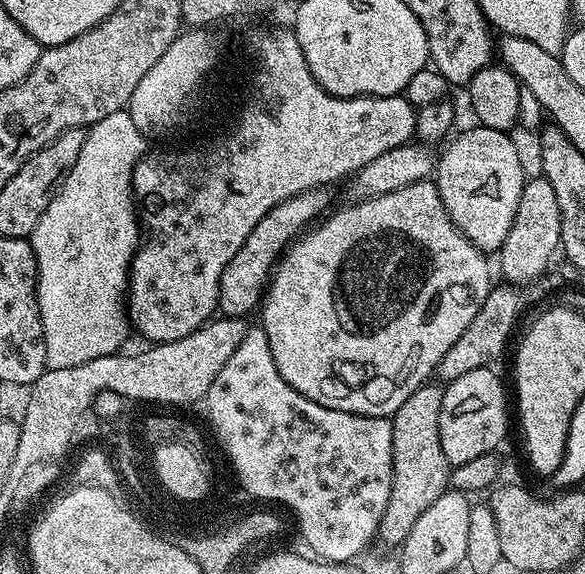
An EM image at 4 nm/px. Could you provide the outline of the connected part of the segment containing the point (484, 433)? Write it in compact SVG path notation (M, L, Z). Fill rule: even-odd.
M471 369L471 373L463 373L463 377L452 380L445 387L443 409L439 413L439 441L443 445L443 457L447 457L450 468L463 465L475 457L483 457L483 453L497 451L508 427L505 387L493 369Z

